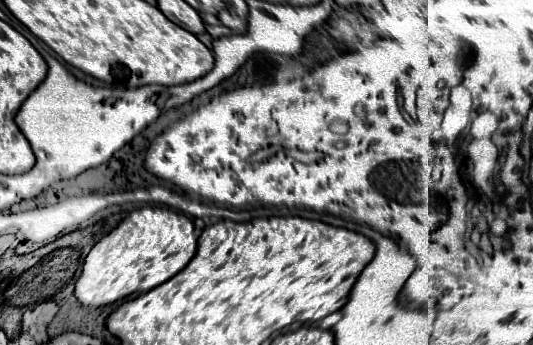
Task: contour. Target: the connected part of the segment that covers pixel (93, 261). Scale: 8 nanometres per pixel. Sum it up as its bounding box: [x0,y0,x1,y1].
[74,207,196,307]

